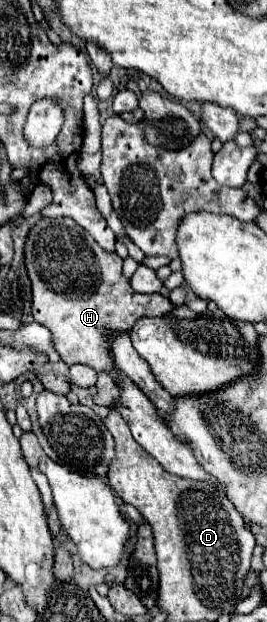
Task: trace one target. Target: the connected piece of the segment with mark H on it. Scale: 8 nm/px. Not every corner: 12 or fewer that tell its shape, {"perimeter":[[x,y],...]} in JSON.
{"perimeter":[[71,218],[25,244],[33,316],[65,364],[109,372],[107,336],[173,312]]}

